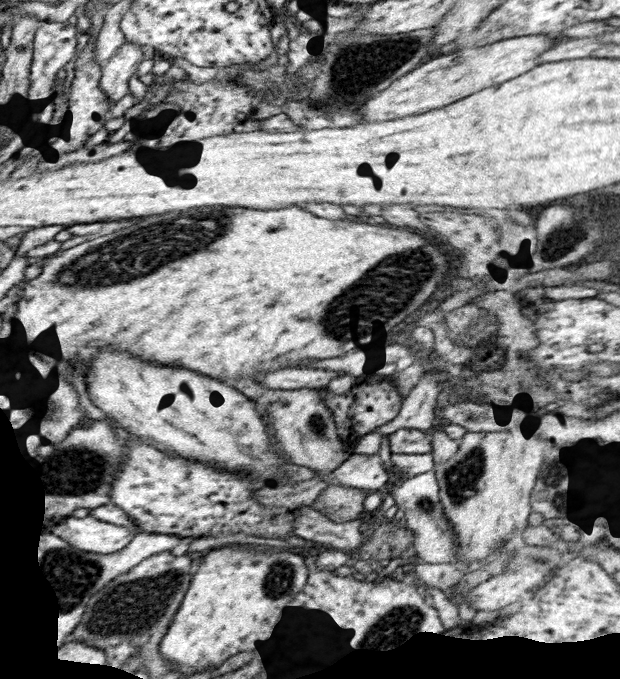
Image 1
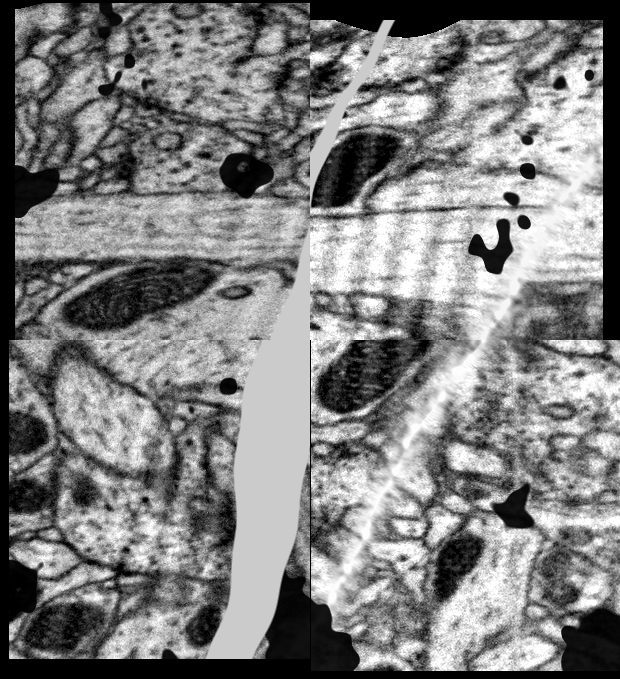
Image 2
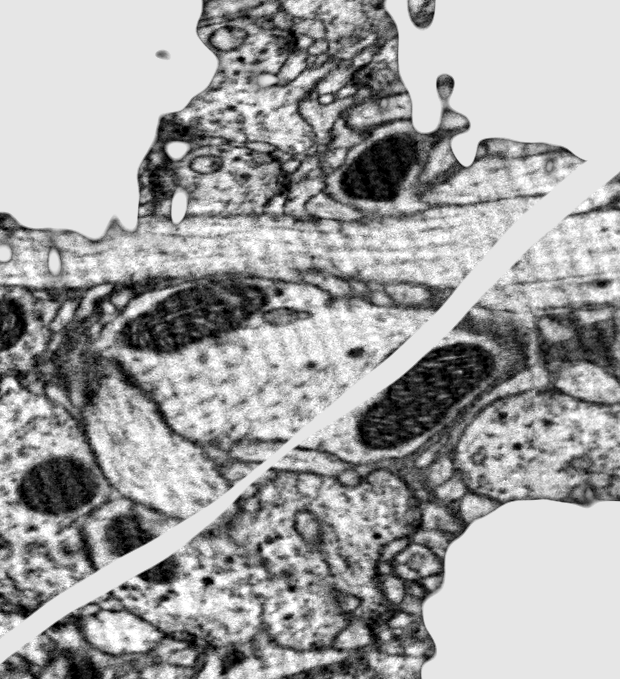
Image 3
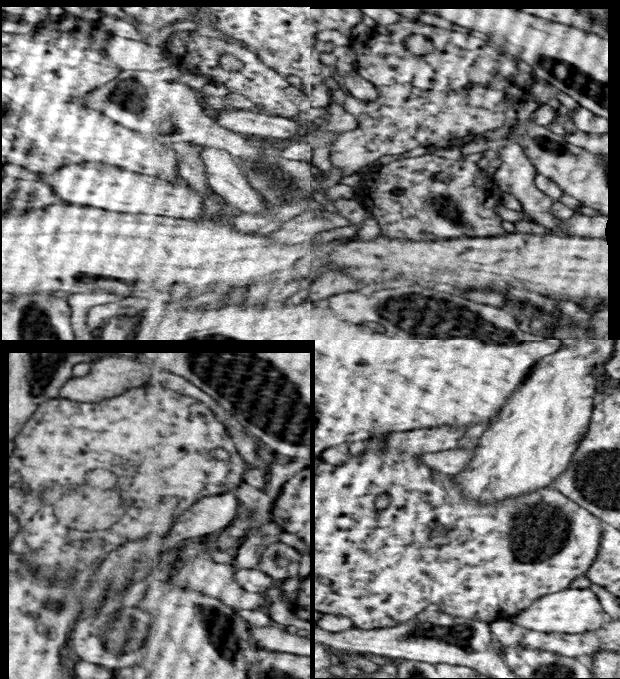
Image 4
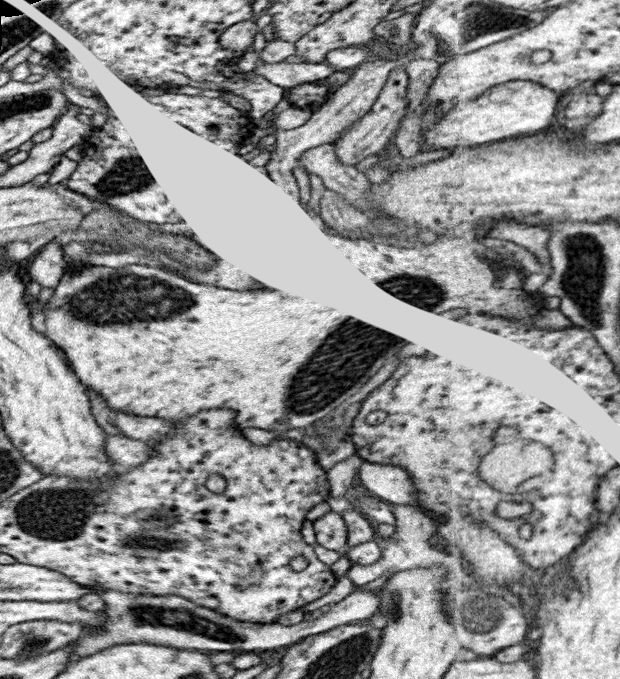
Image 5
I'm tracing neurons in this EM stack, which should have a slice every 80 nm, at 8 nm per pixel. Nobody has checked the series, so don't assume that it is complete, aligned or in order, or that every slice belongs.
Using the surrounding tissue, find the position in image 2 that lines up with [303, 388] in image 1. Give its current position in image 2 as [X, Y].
[224, 420]

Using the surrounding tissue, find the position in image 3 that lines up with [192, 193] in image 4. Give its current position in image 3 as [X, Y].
[468, 179]

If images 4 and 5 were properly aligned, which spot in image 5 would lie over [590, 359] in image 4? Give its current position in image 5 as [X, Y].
[0, 345]

